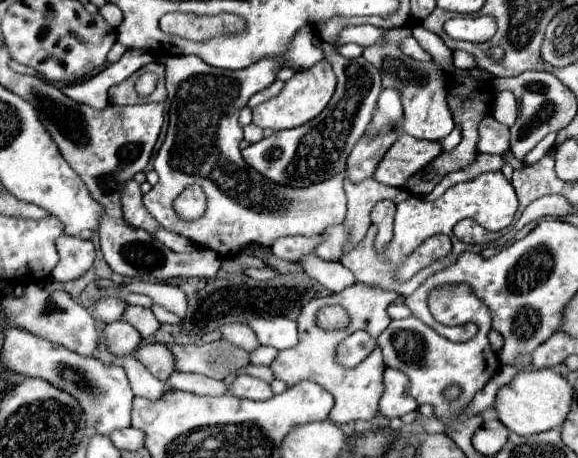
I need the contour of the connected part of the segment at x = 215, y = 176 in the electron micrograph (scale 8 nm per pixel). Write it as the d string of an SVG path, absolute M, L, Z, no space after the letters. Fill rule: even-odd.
M303 27L290 40L284 56L266 56L244 70L218 70L196 56L160 58L166 68L168 102L172 102L170 124L166 140L154 160L154 170L160 180L148 194L144 194L144 206L160 226L226 258L238 254L248 244L270 246L276 238L292 234L318 236L326 226L344 220L344 174L326 180L326 184L284 188L264 180L264 176L248 168L240 154L240 110L248 104L250 96L268 88L276 80L278 70L286 66L310 68L314 62L324 58L322 50L312 43L313 36L311 27ZM192 184L198 184L204 190L208 208L196 220L182 220L174 210L174 200L186 186Z

